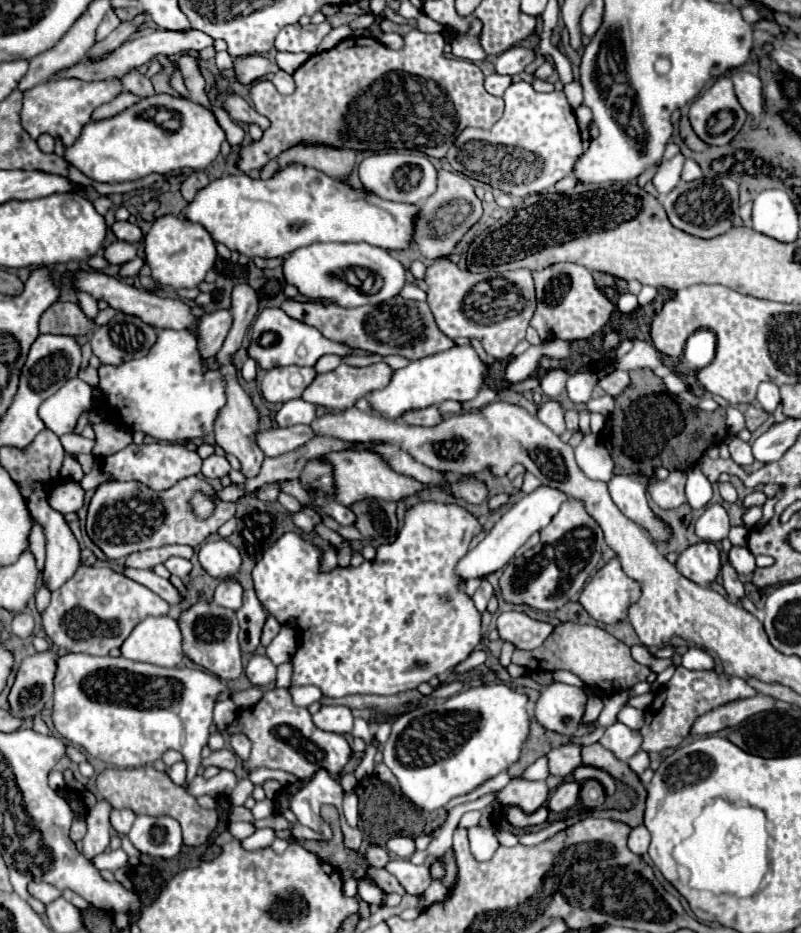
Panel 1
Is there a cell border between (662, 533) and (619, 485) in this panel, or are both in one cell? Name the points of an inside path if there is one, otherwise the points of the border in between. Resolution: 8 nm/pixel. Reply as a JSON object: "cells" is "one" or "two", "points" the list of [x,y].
{"cells":"one","points":[[635,509]]}

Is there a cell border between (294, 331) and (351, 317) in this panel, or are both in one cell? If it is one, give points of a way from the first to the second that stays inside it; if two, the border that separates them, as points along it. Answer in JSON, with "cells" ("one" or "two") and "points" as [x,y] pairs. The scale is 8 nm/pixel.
{"cells":"two","points":[[279,305],[290,318],[313,326],[328,340],[338,342],[338,344],[343,344],[354,350],[366,351],[368,354]]}

